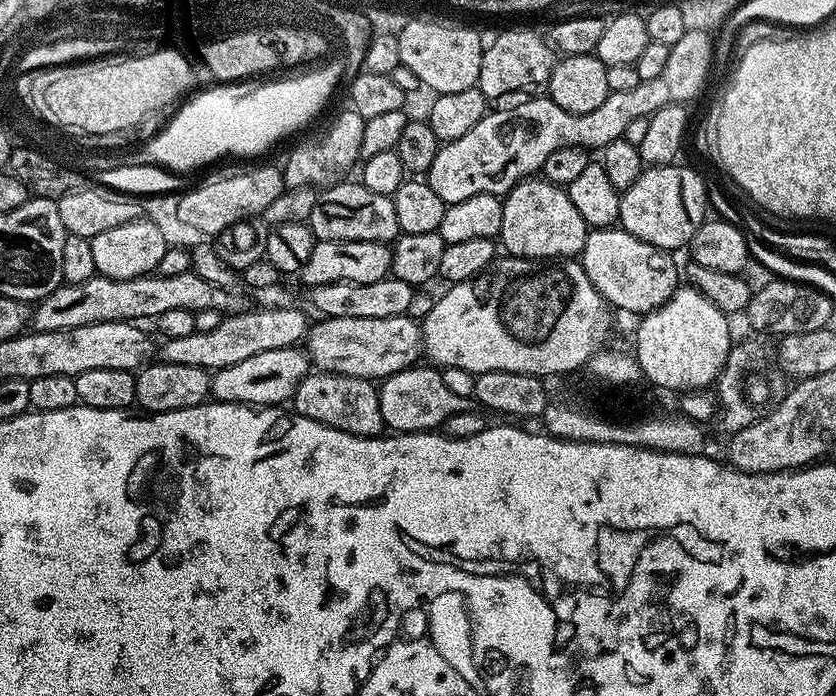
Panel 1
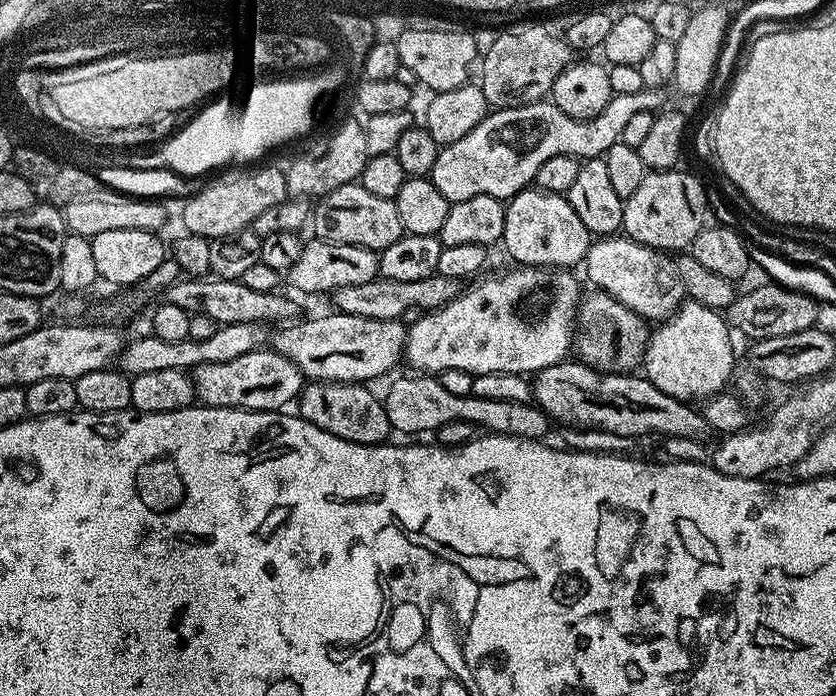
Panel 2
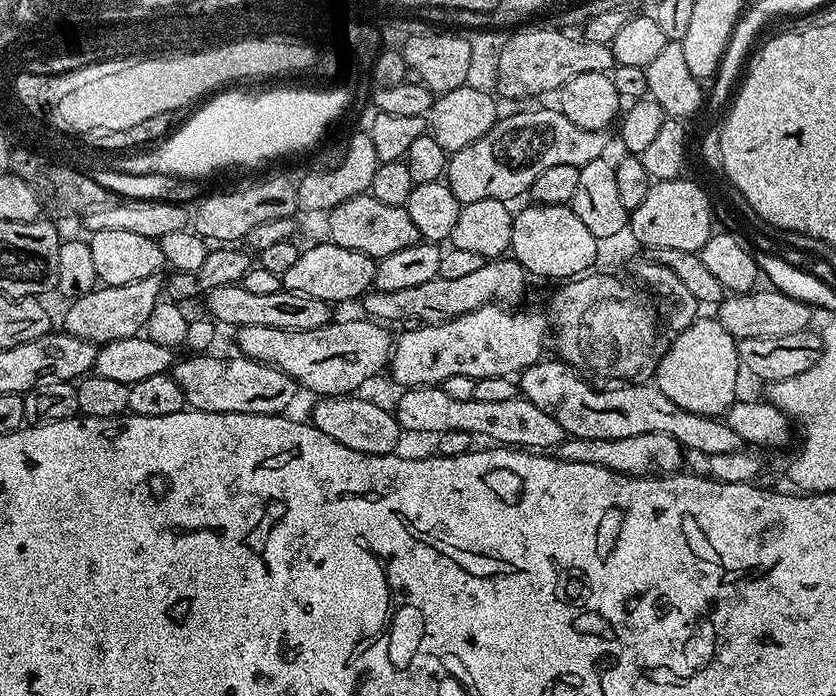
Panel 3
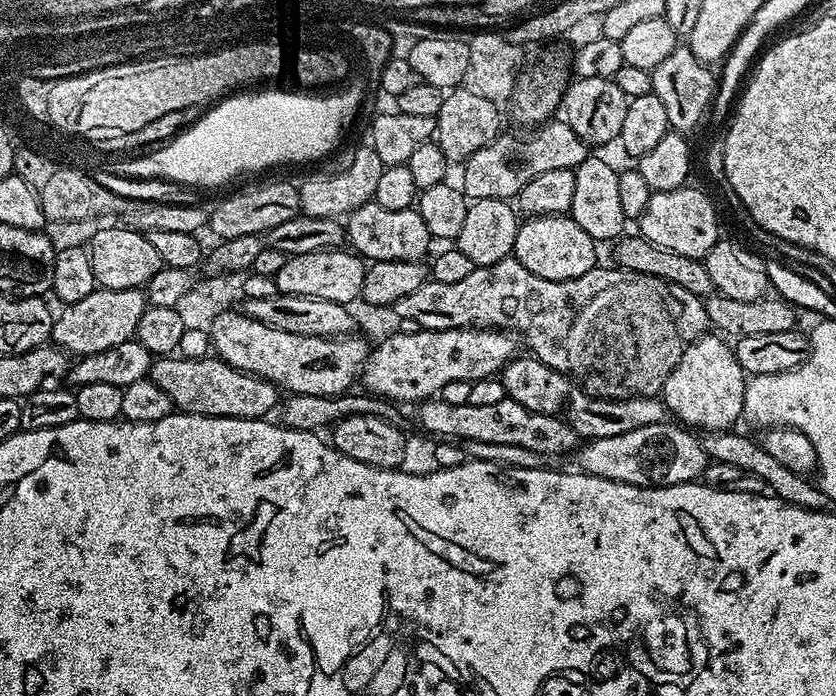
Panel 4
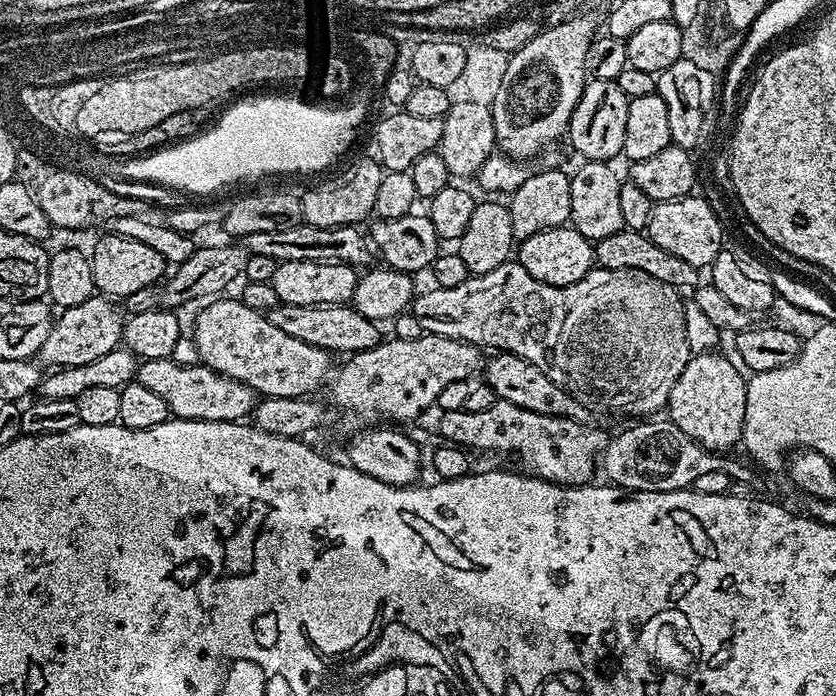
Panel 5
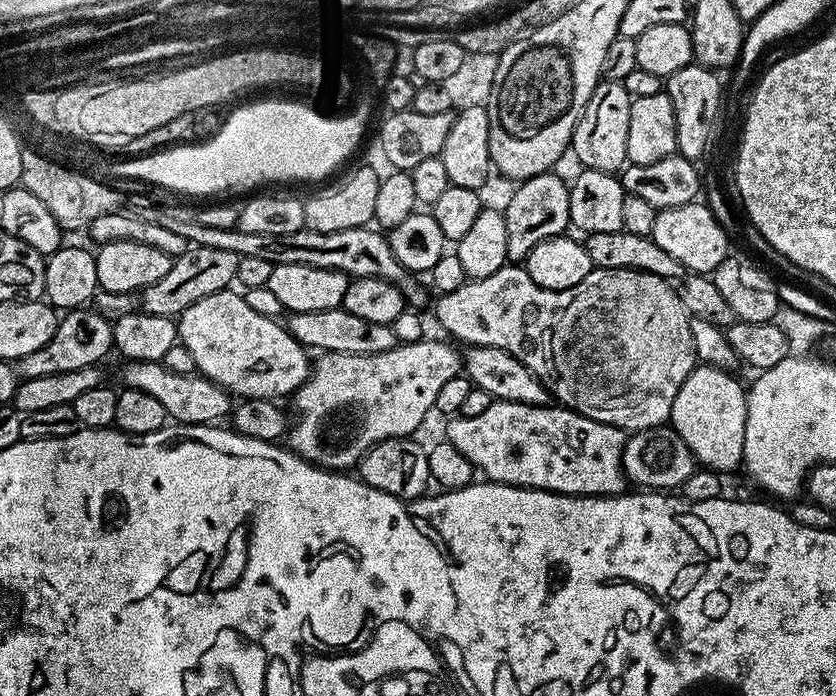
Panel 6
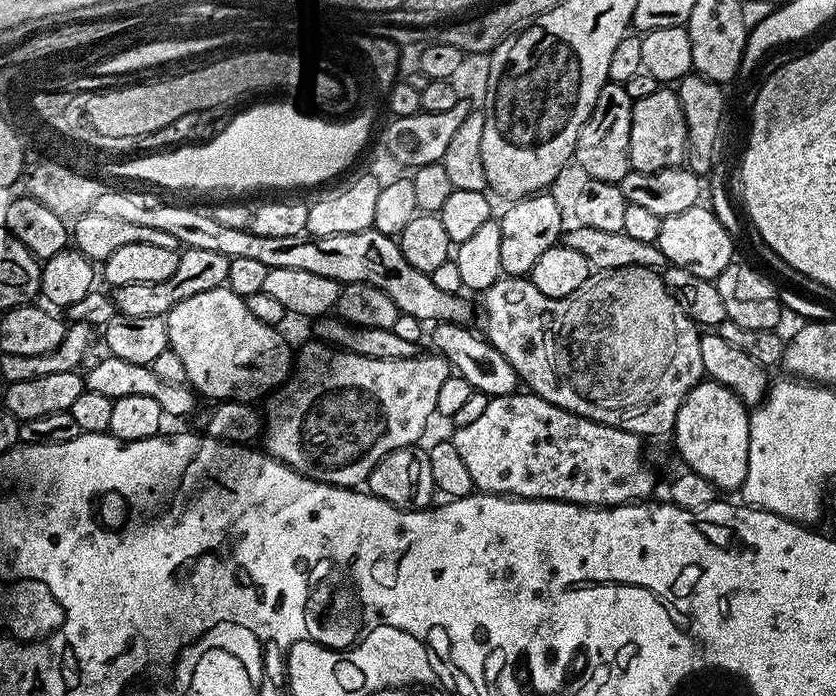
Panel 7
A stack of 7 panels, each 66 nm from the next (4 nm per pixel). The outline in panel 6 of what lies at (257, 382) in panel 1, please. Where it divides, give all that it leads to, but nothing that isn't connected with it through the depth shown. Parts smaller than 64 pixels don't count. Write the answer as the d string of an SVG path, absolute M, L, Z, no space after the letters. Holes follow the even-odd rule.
M129 360L123 365L125 368L121 370L120 376L124 379L122 382L124 388L133 388L134 390L142 390L142 394L150 394L150 398L158 398L158 402L162 402L162 406L168 411L169 421L175 422L177 425L185 424L211 424L217 422L229 415L234 407L233 397L227 388L218 386L213 380L208 380L196 372L190 374L174 374L170 370L166 370L166 366L159 360Z

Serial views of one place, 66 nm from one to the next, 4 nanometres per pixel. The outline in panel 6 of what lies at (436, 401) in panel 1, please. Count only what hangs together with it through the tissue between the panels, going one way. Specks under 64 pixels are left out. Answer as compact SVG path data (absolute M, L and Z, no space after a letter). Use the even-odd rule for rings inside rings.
M493 400L482 414L474 414L474 418L456 414L449 420L452 421L448 424L447 443L452 444L454 450L462 450L462 454L470 458L473 469L480 471L481 468L491 483L537 488L563 496L618 496L625 491L623 448L626 433L622 428L591 420L563 406L519 404L509 400Z

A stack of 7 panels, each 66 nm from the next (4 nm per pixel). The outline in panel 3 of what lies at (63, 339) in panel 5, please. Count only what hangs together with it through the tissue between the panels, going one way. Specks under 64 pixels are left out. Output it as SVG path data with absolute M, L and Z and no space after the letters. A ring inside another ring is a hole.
M157 274L138 282L126 282L126 286L97 286L90 294L82 294L67 305L63 331L97 346L109 344L118 338L141 335L146 318L150 318L150 310L154 310L154 306L162 299L164 281L165 277Z

